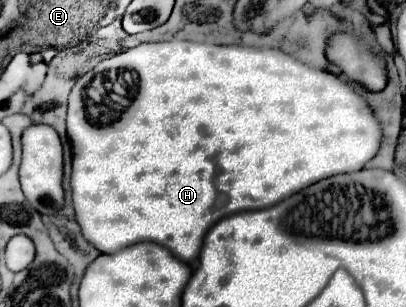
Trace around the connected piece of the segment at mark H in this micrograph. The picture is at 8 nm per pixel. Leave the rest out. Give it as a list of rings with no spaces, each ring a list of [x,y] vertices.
[[[169,40],[157,44],[139,44],[131,50],[125,50],[115,56],[127,56],[121,60],[125,68],[133,68],[139,76],[139,92],[135,102],[125,110],[125,114],[109,124],[109,126],[93,126],[87,120],[77,116],[77,92],[69,96],[69,112],[67,112],[67,134],[73,146],[73,174],[71,174],[71,188],[73,188],[73,208],[75,218],[81,226],[81,232],[89,244],[93,244],[103,254],[113,254],[121,248],[127,248],[137,242],[157,242],[169,248],[177,258],[183,262],[193,262],[199,258],[201,244],[209,228],[219,222],[221,218],[243,212],[243,210],[261,210],[269,208],[309,184],[323,180],[325,176],[335,176],[341,172],[355,172],[361,170],[381,146],[381,124],[373,116],[369,104],[355,92],[349,82],[339,80],[333,72],[315,70],[307,64],[295,60],[291,54],[279,48],[253,48],[253,46],[215,46],[215,44],[201,44],[201,42],[185,42],[185,40]]]

